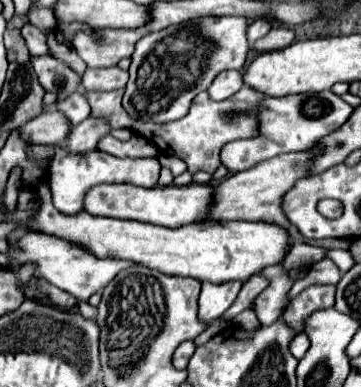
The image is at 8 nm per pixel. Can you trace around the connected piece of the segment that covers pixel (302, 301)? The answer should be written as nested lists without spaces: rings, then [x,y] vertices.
[[[315,284],[305,288],[299,296],[295,296],[279,320],[285,322],[289,328],[293,328],[297,334],[301,334],[305,330],[305,320],[313,312],[333,306],[335,306],[335,286]]]

